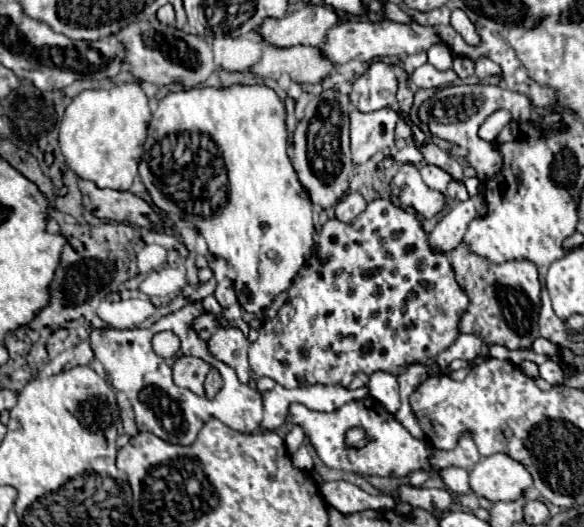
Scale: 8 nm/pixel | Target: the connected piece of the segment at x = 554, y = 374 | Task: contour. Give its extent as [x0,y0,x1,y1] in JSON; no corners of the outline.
[539,360,565,386]

